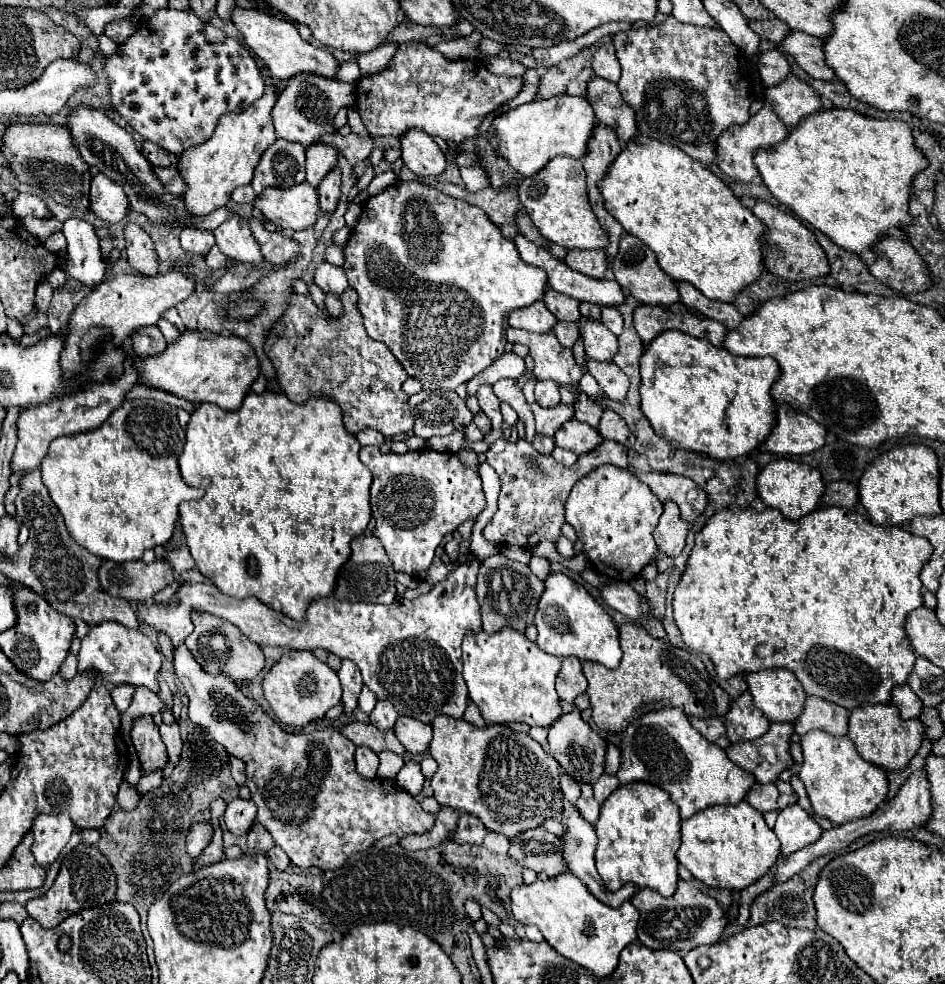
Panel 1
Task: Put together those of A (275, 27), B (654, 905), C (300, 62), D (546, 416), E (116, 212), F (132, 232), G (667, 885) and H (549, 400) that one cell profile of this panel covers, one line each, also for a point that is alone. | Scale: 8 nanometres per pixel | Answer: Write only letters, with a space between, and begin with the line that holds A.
A C
B
D
E
F
G
H

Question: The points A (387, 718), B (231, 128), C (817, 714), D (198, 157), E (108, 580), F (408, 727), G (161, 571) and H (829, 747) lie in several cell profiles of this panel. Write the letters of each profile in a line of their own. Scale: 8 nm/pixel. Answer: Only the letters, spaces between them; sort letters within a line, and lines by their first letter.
A
B D
C
E G
F
H

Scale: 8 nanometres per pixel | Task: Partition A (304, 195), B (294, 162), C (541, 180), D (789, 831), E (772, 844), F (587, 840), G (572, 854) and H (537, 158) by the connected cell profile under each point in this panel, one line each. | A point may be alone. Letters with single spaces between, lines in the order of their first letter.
A
B
C
D
E
F G
H

